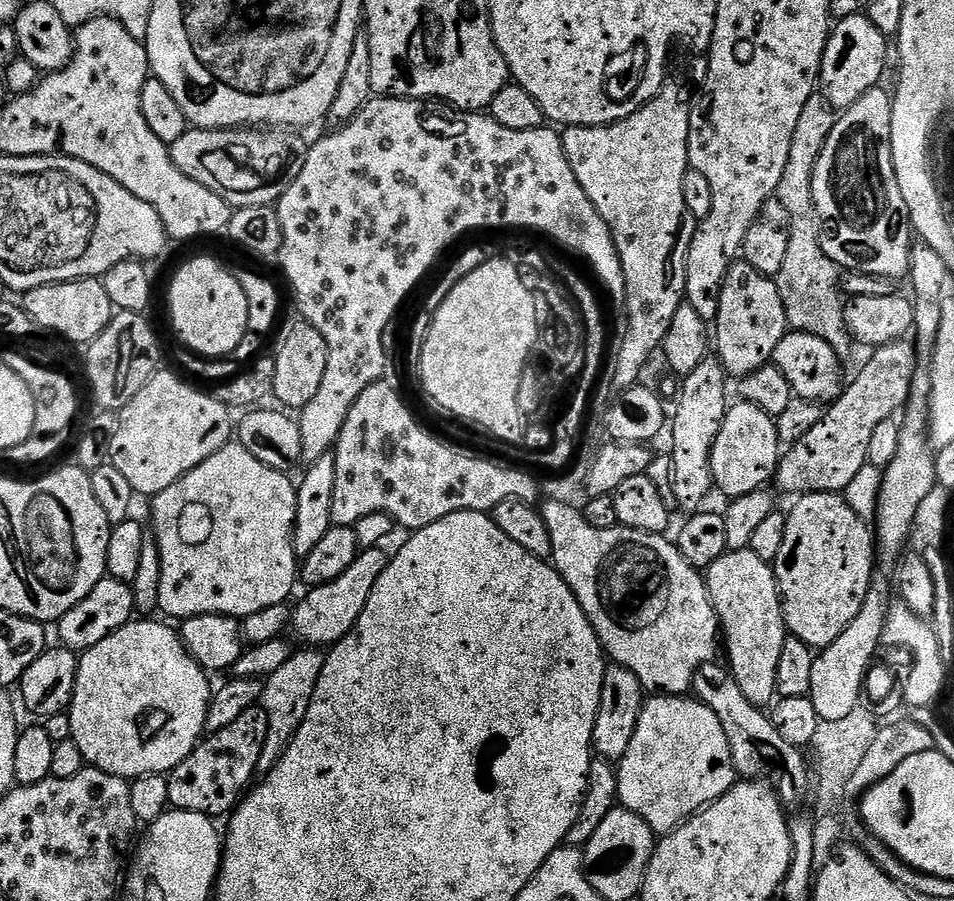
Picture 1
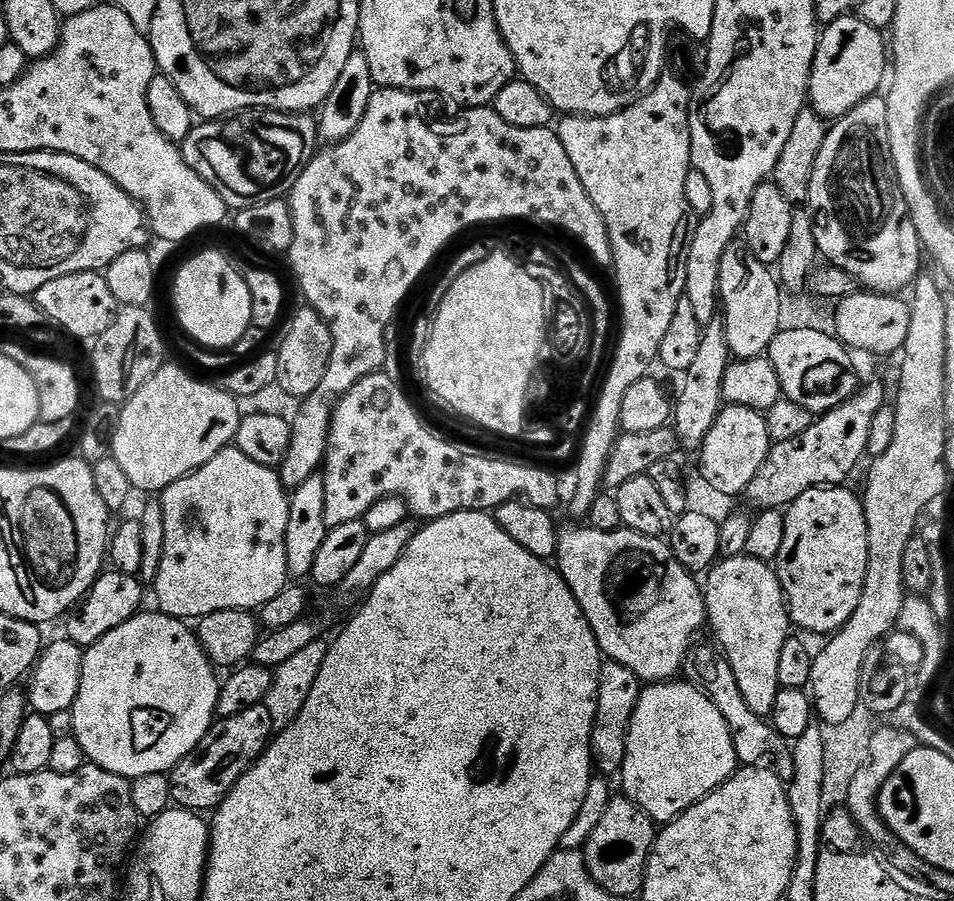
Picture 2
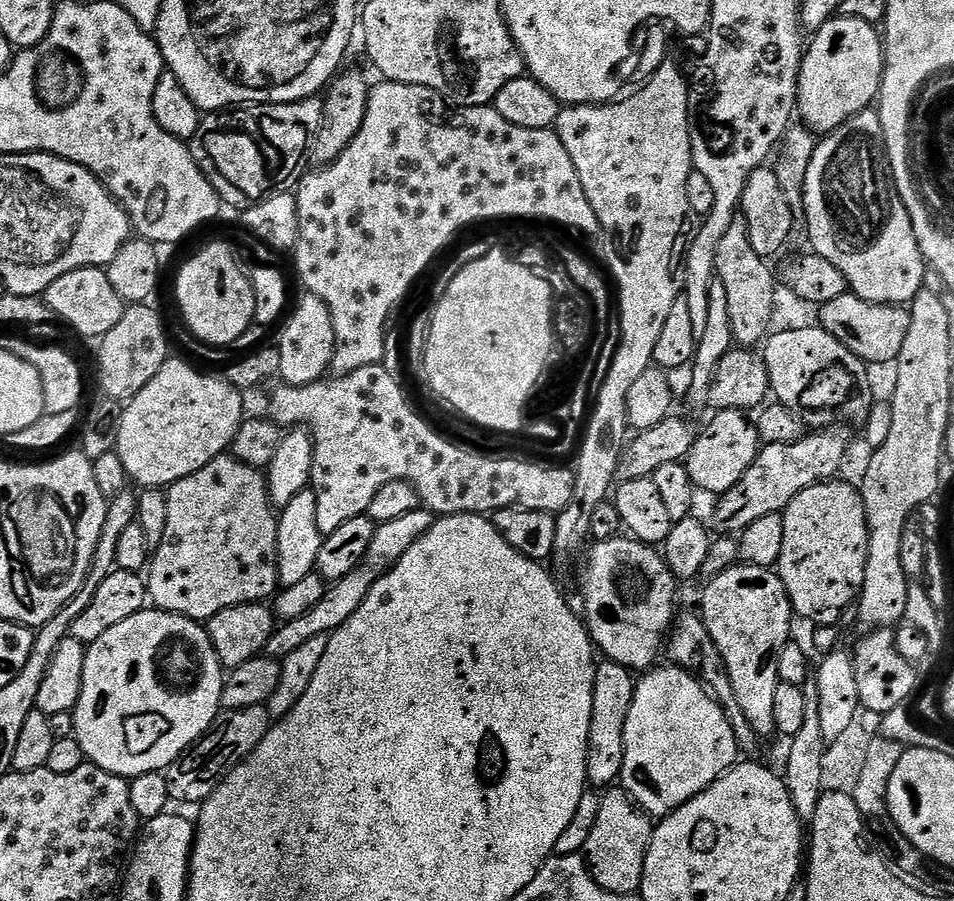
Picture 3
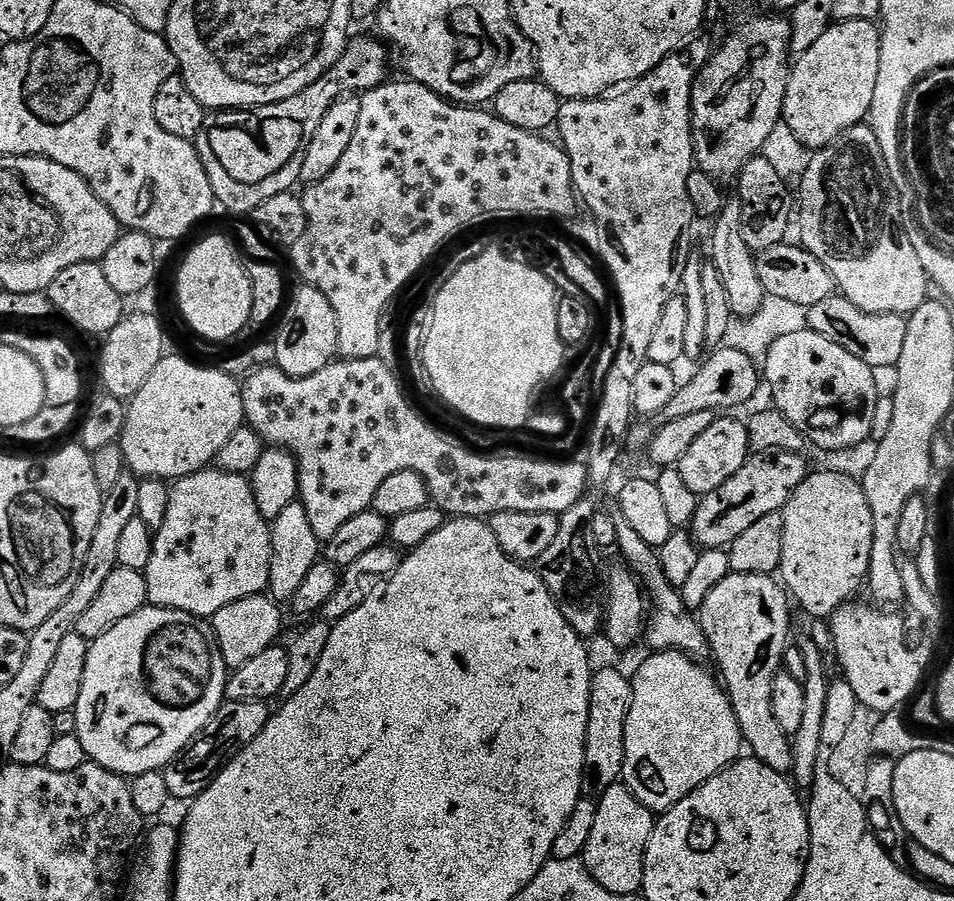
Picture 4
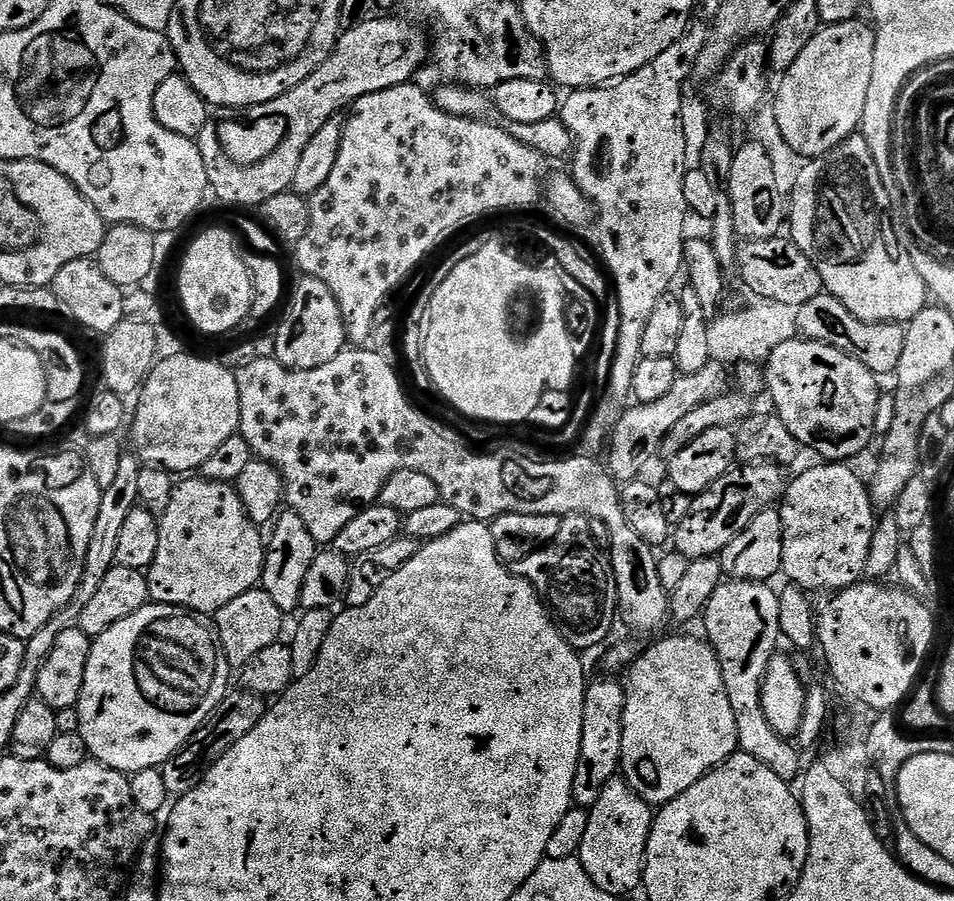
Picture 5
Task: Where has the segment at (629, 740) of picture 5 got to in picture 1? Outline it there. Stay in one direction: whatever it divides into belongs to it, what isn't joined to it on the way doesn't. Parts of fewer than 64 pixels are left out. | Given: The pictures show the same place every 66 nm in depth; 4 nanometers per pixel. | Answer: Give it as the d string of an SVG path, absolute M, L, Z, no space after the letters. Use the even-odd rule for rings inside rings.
M652 694L645 699L642 710L638 714L638 726L634 726L634 738L630 738L630 747L626 749L626 754L618 762L616 781L618 782L616 794L619 803L644 819L652 827L653 832L667 834L696 815L701 808L707 808L715 800L722 798L722 794L729 792L738 782L738 773L734 766L734 758L730 754L730 742L726 742L726 730L722 730L722 722L718 722L718 714L714 714L714 710L710 710L710 706L706 706L701 700L697 700L688 694L682 696Z

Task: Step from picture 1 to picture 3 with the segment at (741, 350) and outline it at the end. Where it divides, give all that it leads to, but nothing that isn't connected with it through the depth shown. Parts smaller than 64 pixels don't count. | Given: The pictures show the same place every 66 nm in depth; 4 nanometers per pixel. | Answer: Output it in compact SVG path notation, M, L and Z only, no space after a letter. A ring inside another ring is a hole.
M742 228L728 230L715 248L713 271L719 287L726 291L733 339L746 348L759 345L765 339L771 325L776 278L774 281L765 264L767 263L763 257L750 246L748 233Z

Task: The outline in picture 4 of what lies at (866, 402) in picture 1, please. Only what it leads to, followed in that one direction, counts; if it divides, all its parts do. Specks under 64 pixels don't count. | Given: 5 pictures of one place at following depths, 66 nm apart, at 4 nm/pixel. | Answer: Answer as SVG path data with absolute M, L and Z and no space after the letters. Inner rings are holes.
M758 452L749 455L748 462L718 490L699 497L696 513L690 525L692 539L701 549L727 549L758 518L766 518L766 514L780 512L788 504L788 500L798 490L798 486L810 475L810 467L799 452Z

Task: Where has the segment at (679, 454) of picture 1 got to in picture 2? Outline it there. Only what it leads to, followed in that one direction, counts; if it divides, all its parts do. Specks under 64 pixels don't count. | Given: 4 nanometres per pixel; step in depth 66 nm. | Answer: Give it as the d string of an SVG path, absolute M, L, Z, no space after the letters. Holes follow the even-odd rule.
M717 318L711 324L703 325L698 354L690 370L683 373L684 389L681 390L680 397L675 397L674 400L674 431L681 449L699 450L704 444L706 434L710 434L710 426L714 426L724 404L724 379L729 363L730 353L724 322L723 319Z

